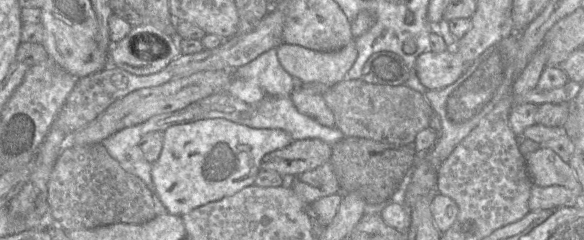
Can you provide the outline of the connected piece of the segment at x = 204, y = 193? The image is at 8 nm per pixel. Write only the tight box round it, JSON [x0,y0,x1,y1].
[151,118,293,216]

